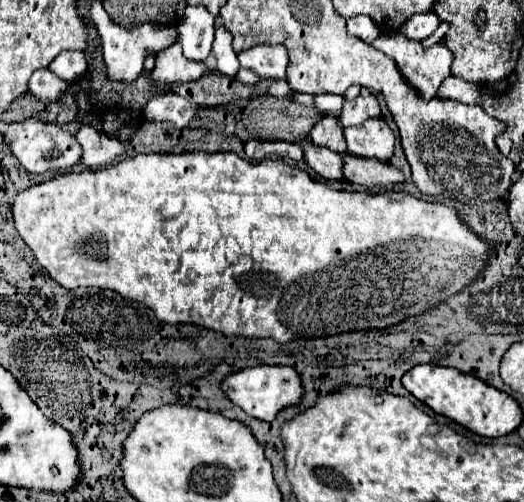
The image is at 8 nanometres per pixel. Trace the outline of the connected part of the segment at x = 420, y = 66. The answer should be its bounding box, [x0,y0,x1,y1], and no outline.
[371,33,453,99]

